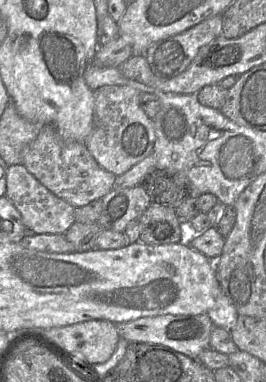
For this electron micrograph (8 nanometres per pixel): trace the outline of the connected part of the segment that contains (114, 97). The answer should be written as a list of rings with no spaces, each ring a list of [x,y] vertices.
[[[128,85],[102,86],[94,91],[93,127],[85,144],[97,163],[116,176],[128,171],[154,149],[154,122],[139,104],[141,93]]]

